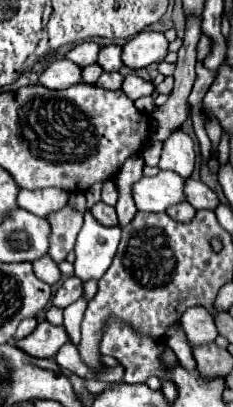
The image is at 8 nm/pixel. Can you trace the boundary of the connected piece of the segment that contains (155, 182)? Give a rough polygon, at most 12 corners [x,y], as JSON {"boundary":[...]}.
{"boundary":[[175,171],[141,177],[133,185],[139,211],[161,213],[185,201]]}

